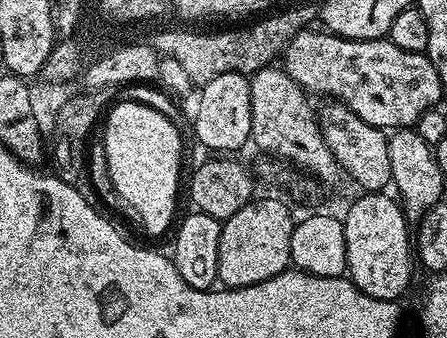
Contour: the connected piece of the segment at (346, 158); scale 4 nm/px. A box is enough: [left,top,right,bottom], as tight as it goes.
[319,100,392,191]

